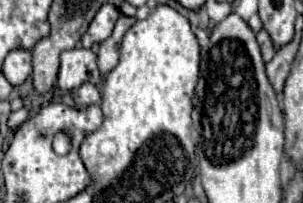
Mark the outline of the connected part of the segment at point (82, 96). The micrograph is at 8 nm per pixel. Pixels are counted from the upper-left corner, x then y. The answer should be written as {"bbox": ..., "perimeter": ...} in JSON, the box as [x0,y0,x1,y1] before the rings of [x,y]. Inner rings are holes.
{"bbox":[72,83,100,109],"perimeter":[[[92,83],[80,85],[80,87],[74,91],[72,97],[74,97],[76,107],[80,107],[80,109],[86,109],[86,107],[90,107],[90,105],[98,105],[98,103],[100,103],[100,93],[98,93],[96,85],[92,85]]]}

